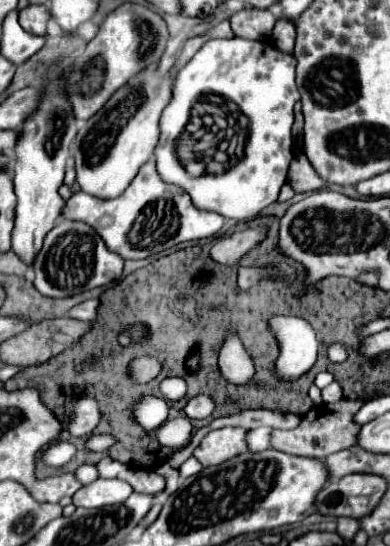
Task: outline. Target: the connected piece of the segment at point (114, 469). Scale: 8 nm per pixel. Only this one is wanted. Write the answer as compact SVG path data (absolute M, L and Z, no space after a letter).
M103 458L99 464L97 464L97 470L99 470L99 476L101 478L119 478L121 474L121 462L113 460L113 458Z

